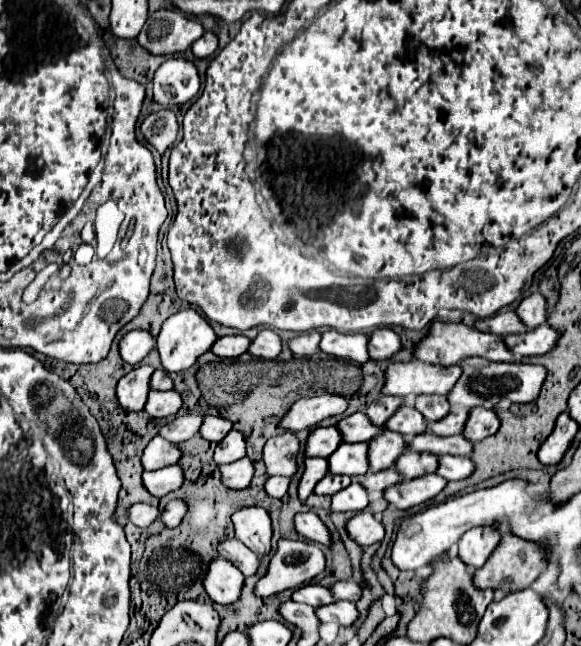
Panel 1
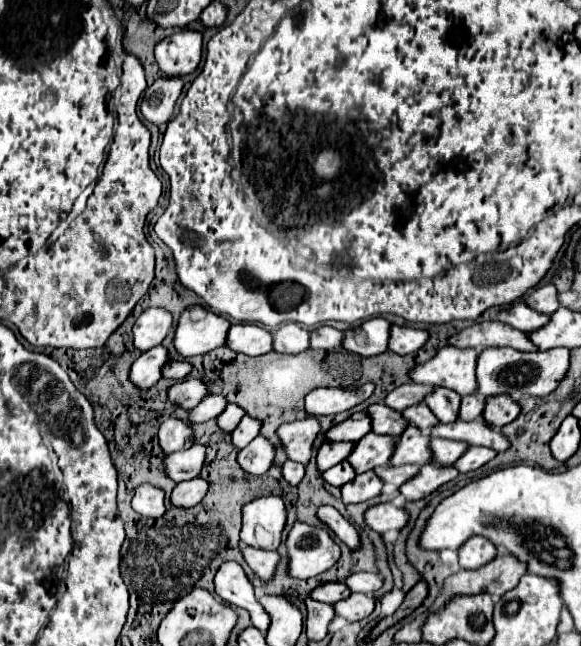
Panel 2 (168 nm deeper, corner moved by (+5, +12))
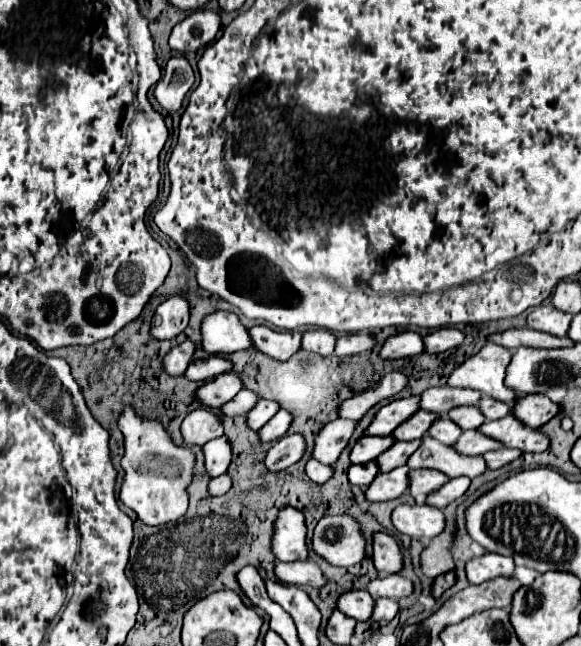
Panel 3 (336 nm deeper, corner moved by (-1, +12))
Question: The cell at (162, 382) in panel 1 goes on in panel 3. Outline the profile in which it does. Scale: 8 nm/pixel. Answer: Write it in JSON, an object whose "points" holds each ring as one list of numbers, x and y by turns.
{"points":[[209,356,205,360,195,360,191,362,191,366,187,368,185,376,189,380,209,380,209,378,215,378,215,376,221,376,225,372,233,370,233,364,231,360,223,358,223,356]]}

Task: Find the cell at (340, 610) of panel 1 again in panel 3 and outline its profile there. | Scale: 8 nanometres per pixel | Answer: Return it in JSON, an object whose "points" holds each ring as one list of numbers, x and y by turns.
{"points":[[377,598,375,600,375,610,373,610,373,622,391,622,399,612,399,604,391,598]]}

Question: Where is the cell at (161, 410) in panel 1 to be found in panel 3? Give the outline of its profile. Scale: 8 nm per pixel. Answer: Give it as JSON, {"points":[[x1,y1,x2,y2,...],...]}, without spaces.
{"points":[[231,372,231,374,223,374,213,378,209,384,201,386,197,392,197,400,203,400,205,406,209,408,219,408,223,406,227,400,235,398,235,394,243,388,243,382,239,378,239,374]]}

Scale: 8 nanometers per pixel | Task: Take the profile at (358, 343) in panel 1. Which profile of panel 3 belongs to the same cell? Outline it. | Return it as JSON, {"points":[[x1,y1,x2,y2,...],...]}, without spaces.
{"points":[[401,332,397,336,391,336,381,348,383,358,407,358,423,352,425,352,425,344,421,334,417,332]]}

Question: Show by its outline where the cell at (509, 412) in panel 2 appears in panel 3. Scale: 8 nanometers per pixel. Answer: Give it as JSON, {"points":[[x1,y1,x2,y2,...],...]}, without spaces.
{"points":[[529,394,517,400,513,414,531,428,541,428,551,418,555,418,561,412,561,406,551,402,545,394]]}

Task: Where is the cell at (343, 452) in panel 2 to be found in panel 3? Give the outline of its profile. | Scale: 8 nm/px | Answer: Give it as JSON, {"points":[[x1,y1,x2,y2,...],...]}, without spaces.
{"points":[[363,436,351,450,351,462,367,464,367,462,375,460,381,452,391,448,391,444,395,444,393,436]]}

